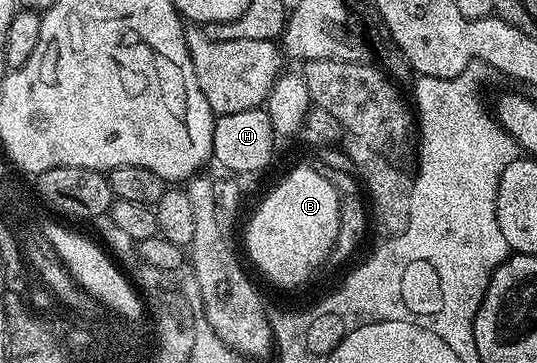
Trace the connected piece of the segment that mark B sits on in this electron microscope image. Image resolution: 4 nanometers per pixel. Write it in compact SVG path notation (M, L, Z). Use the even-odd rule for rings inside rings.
M293 168L265 197L249 220L245 248L253 264L273 284L293 288L316 273L326 258L329 240L339 234L337 201L342 197L323 171Z

